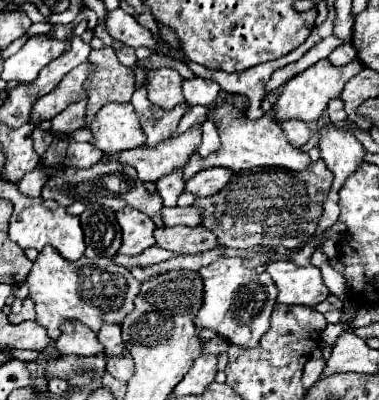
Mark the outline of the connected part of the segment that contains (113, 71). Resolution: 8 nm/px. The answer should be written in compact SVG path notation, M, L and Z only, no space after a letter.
M112 47L94 49L88 57L96 65L96 73L88 77L86 119L92 121L106 103L128 103L134 93L134 69L120 65Z

